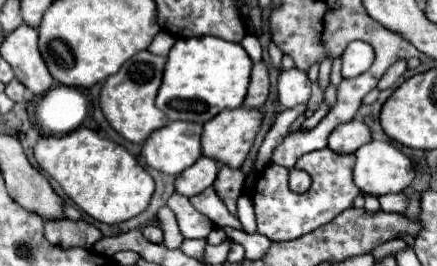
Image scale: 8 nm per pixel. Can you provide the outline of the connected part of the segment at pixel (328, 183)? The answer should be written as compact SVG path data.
M329 148L305 154L295 164L295 168L305 170L313 180L311 188L305 194L293 194L289 190L289 184L287 184L289 170L287 168L277 166L277 164L269 164L265 168L265 172L261 174L261 178L257 180L255 192L253 192L257 232L267 236L269 240L275 240L275 242L295 240L301 234L307 234L307 232L331 222L343 210L351 208L355 196L359 194L359 188L353 184L353 176L351 176L353 164L355 164L353 154L337 154Z

